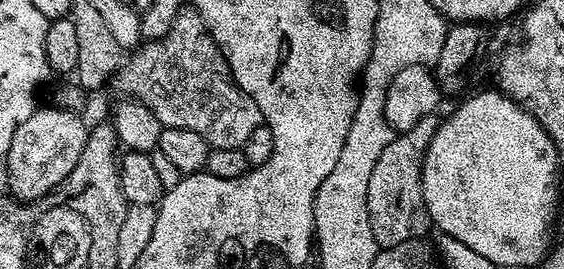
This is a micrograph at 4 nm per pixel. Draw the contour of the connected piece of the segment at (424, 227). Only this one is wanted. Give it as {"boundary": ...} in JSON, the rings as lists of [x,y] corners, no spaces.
{"boundary":[[[436,114],[423,117],[419,125],[394,134],[391,145],[383,149],[379,161],[375,161],[375,170],[371,172],[371,181],[367,181],[367,217],[371,221],[371,233],[378,248],[403,245],[403,241],[424,240],[431,231],[427,205],[423,201],[423,161],[431,141],[439,126]]]}

